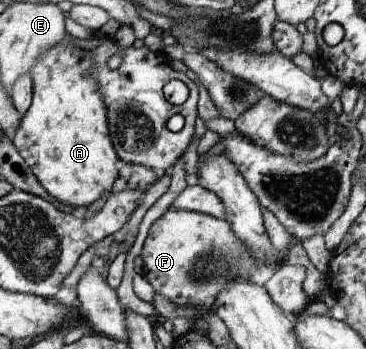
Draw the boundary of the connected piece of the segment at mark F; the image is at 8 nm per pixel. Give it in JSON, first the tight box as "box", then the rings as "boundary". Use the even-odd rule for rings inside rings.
{"box":[142,209,261,308],"boundary":[[[185,209],[168,210],[152,222],[142,248],[142,259],[142,275],[150,282],[155,292],[167,296],[167,303],[193,308],[211,306],[222,290],[235,286],[237,280],[239,283],[252,280],[251,270],[261,268],[251,249],[233,232],[225,219]]]}

